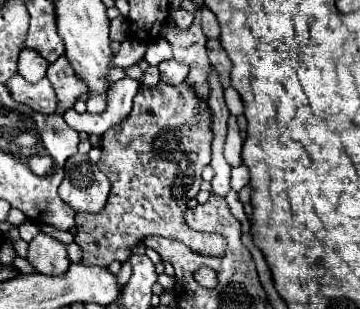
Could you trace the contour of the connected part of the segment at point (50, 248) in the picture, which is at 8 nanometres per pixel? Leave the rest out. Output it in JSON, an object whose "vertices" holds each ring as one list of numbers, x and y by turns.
{"vertices":[[38,233,30,241,28,261,34,265,38,273,44,275,62,275,70,267,66,245,48,233]]}

